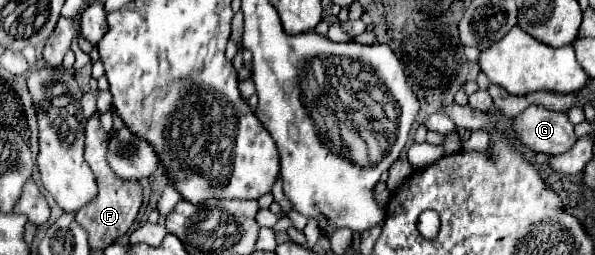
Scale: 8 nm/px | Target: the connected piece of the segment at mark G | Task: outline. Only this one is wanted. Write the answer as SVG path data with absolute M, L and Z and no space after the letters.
M532 104L518 114L512 128L520 144L552 156L568 152L578 140L566 112L548 110L540 104Z

